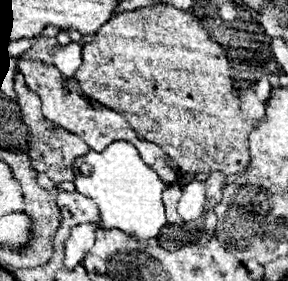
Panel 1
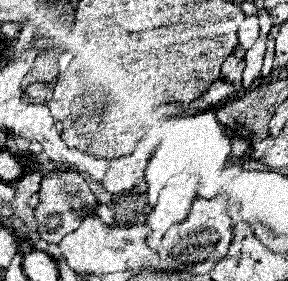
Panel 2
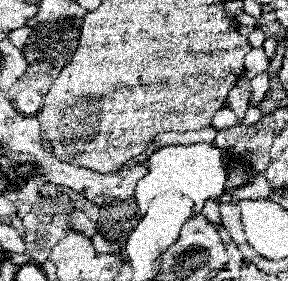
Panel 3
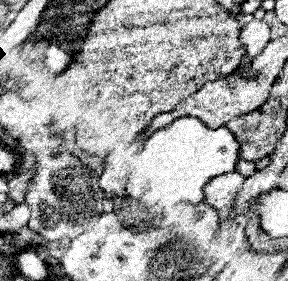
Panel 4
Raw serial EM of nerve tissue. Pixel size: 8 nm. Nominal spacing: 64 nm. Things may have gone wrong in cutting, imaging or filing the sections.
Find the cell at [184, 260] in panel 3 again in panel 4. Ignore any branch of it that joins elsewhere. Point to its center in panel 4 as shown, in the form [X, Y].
[174, 265]

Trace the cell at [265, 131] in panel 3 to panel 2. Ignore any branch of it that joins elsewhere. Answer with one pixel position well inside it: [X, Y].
[248, 117]

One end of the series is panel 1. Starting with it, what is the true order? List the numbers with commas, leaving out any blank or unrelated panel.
1, 4, 2, 3

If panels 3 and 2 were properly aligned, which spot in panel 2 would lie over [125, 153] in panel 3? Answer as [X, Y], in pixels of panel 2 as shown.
[138, 136]

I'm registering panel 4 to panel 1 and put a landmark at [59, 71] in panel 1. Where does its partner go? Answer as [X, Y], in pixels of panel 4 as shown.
[256, 51]

